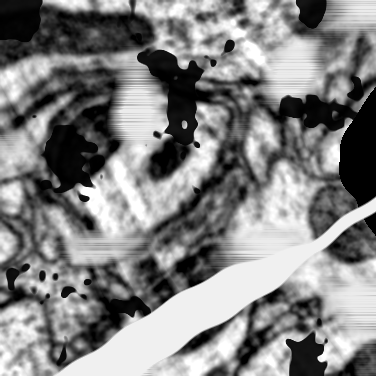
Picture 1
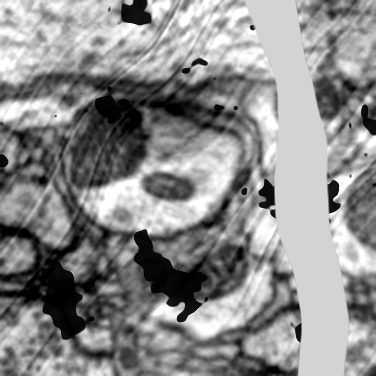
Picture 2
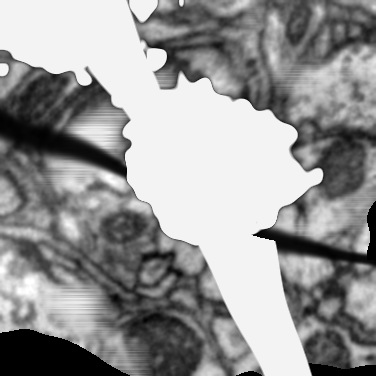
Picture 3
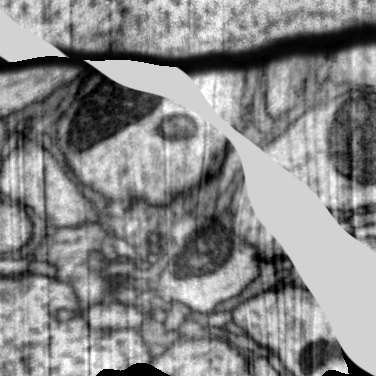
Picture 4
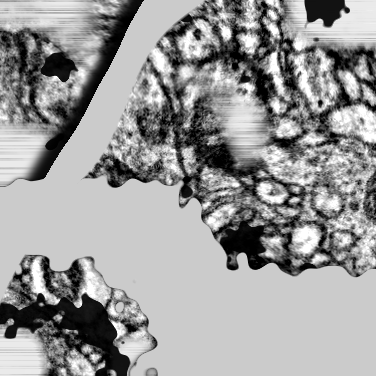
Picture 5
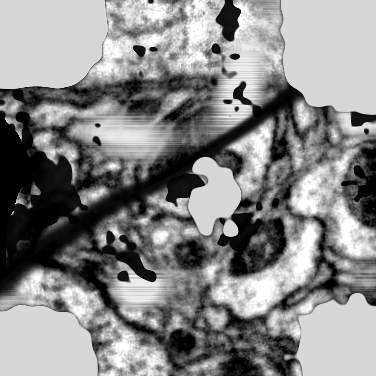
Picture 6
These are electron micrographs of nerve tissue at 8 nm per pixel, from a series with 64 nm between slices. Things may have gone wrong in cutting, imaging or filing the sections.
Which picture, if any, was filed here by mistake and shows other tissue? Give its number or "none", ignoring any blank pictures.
5

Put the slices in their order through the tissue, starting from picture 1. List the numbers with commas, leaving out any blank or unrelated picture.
1, 4, 2, 6, 3

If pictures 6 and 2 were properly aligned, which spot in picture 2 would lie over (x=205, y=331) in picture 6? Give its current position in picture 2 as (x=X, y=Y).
(x=155, y=344)

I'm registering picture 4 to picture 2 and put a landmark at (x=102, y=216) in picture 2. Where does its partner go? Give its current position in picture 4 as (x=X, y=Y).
(x=104, y=175)

